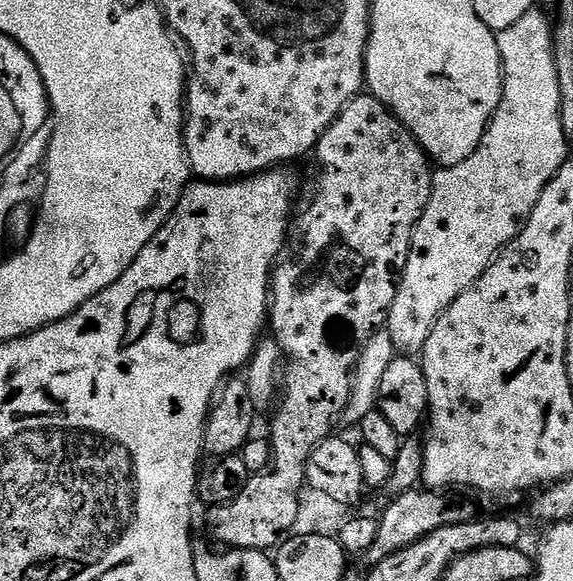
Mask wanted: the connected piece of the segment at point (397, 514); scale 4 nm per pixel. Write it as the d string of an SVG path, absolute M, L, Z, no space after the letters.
M413 491L403 493L400 497L391 498L387 503L388 510L379 514L378 539L366 554L369 562L375 563L418 543L426 535L438 531L440 527L454 523L466 523L477 516L476 505L460 491Z

